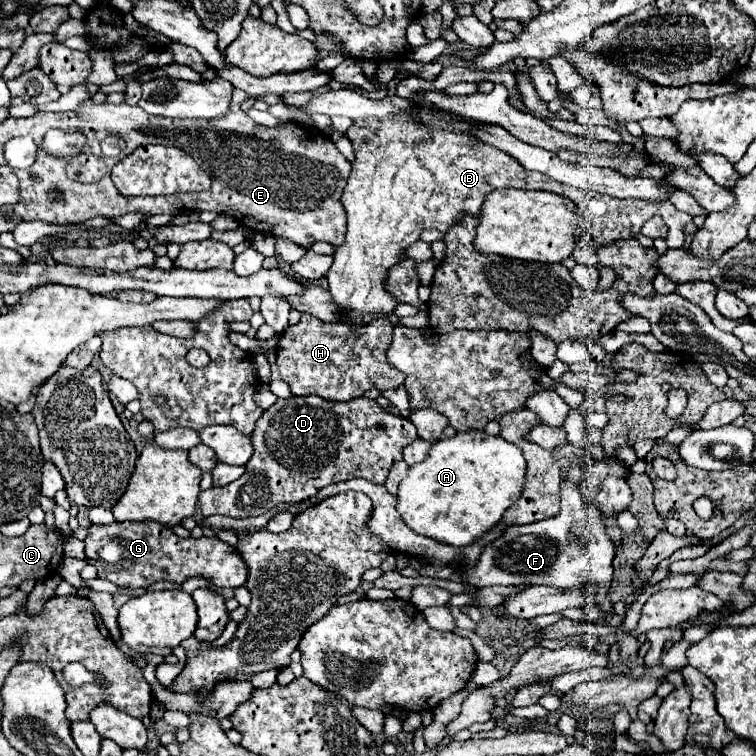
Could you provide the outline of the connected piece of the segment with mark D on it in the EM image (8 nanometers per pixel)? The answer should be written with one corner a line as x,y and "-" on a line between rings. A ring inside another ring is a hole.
314,395
278,399
256,421
256,429
252,433
254,455
252,461
248,461
246,465
246,473
226,487
212,487
208,491
202,491
198,499
200,511
204,517
226,515
232,519
246,519
270,511
276,503
306,501
314,497
322,487
354,477
364,477
372,483
384,483
390,467
402,459
402,449
410,445
416,437
416,427
408,419
384,413
384,409
376,401
366,397
350,399
344,403
326,401

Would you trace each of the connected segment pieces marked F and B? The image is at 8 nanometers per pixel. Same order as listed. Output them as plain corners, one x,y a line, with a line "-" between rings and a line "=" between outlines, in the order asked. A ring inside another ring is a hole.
564,477
560,493
562,509
556,517
530,525
506,527
498,539
484,545
474,567
466,567
460,573
462,583
478,589
490,585
552,585
568,589
568,585
580,585
586,581
610,585
614,573
614,543
606,535
604,525
596,521
596,513
592,513
592,509
584,509
584,501
580,501
580,485
570,483
-
574,529
584,533
580,541
572,541
572,537
568,537
=
398,113
396,117
384,117
384,119
358,119
352,123
352,127
346,131
348,139
354,145
354,163
352,173
348,179
348,185
342,195
342,205
348,215
348,233
344,245
340,245
334,253
332,269
328,271
326,279
330,283
330,293
344,311
344,317
348,317
348,323
352,325
364,325
372,319
384,317
384,313
392,313
396,309
396,299
384,289
384,279
388,275
388,269
402,261
402,253
408,245
416,243
420,239
420,233
424,229
442,229
446,233
464,213
472,213
478,217
480,205
484,203
486,195
490,195
496,189
502,187
516,187
516,189
542,189
552,191
558,195
564,195
574,201
578,213
600,233
614,233
616,237
636,237
640,233
640,227
644,221
648,221
654,215
660,215
664,223
668,225
668,247
682,247
684,245
684,225
692,221
692,215
686,215
678,211
670,201
646,201
646,199
616,199
602,195
598,191
584,191
574,189
568,185
560,185
558,181
552,181
550,177
544,177
542,173
524,169
514,157
508,153
490,147
482,143
480,139
472,137
468,131
450,131
440,125
424,123
410,113

